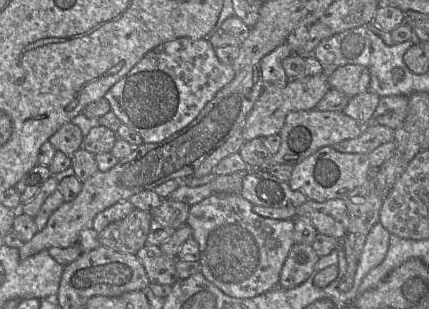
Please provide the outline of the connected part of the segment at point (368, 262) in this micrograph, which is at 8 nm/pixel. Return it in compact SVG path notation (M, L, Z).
M380 222L373 225L357 265L353 286L360 286L368 272L383 262L389 247L389 237L390 233Z

